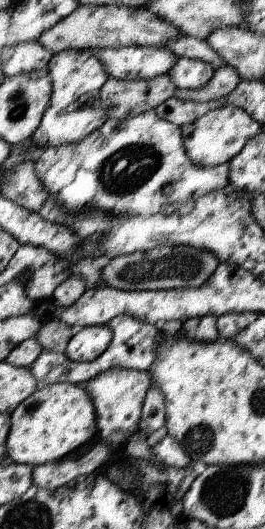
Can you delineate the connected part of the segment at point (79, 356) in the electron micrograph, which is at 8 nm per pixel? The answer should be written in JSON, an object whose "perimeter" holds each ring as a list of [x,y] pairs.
{"perimeter":[[[107,325],[88,326],[74,331],[64,354],[72,362],[92,362],[110,342],[111,331]]]}

